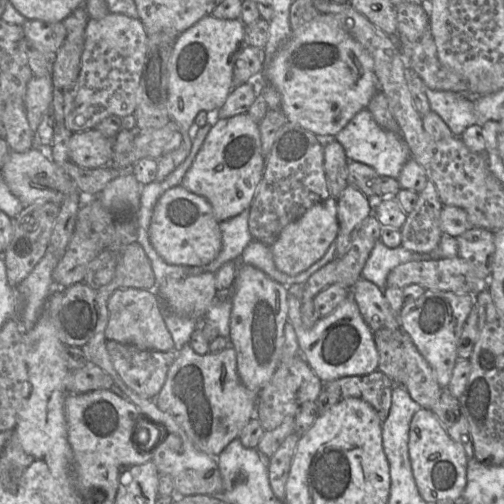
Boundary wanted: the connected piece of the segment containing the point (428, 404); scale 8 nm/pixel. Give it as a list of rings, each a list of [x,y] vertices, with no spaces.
[[[381,328],[373,332],[373,337],[379,355],[378,370],[387,375],[395,385],[404,387],[421,408],[432,409],[443,388],[437,382],[431,366],[418,351],[410,336],[402,328],[394,330]]]

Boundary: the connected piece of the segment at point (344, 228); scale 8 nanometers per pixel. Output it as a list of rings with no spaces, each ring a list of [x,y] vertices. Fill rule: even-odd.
[[[348,184],[337,199],[339,232],[351,234],[373,213],[375,202],[357,187]]]

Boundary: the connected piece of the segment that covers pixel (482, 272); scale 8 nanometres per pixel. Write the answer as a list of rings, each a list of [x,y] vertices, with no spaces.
[[[471,228],[457,237],[458,256],[468,262],[474,274],[488,281],[495,254],[494,232],[485,228]]]

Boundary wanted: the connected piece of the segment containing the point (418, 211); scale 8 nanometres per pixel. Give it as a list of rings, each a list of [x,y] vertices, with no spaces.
[[[428,179],[426,187],[419,192],[417,203],[400,229],[401,246],[405,249],[429,254],[435,250],[443,234],[440,215],[443,204],[432,181]]]

